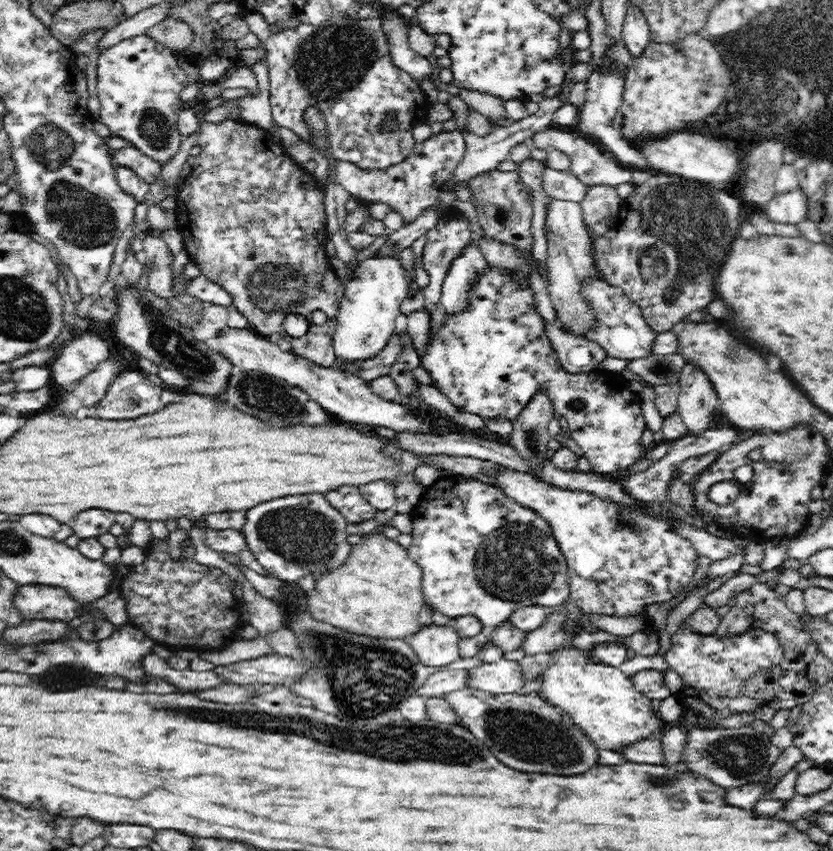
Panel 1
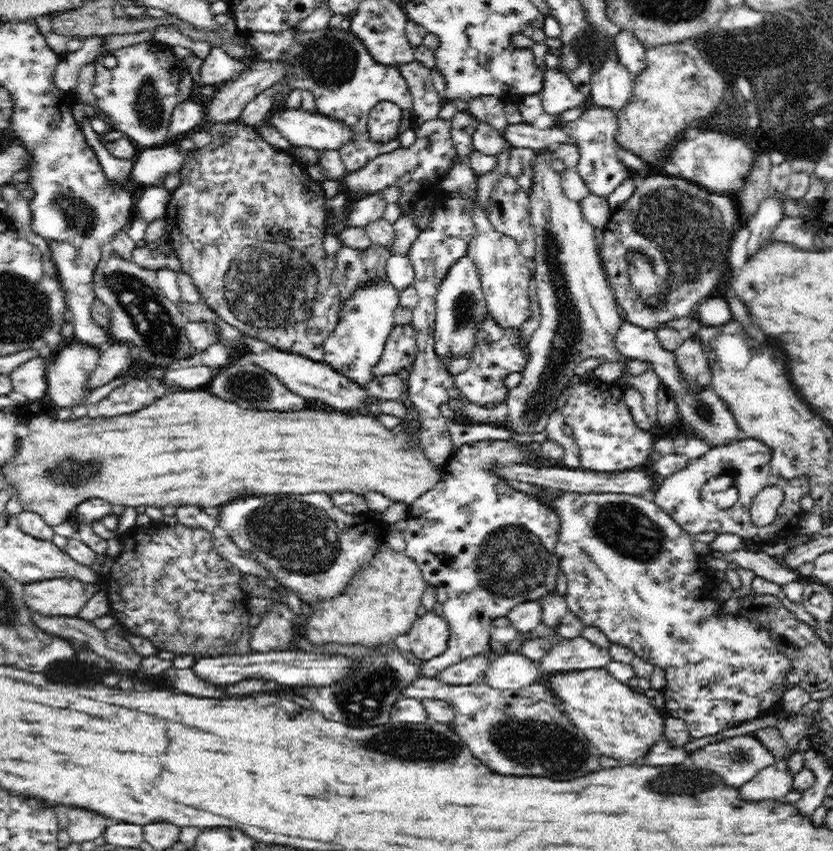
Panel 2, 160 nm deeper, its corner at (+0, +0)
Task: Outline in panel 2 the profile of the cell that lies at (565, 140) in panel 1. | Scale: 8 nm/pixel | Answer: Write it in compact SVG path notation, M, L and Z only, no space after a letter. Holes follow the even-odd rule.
M531 123L509 124L503 132L503 137L516 148L531 148L535 151L568 142L565 127L540 129Z

